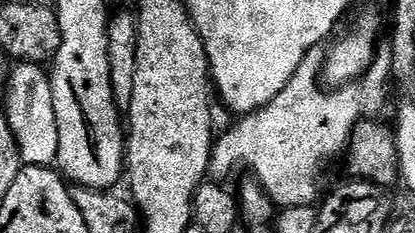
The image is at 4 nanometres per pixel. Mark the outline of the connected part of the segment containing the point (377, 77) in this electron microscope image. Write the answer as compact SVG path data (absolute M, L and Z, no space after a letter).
M377 45L376 58L364 77L339 88L322 85L325 57L323 49L310 51L302 64L298 64L298 72L290 76L290 84L286 84L286 88L282 88L270 104L252 114L243 115L221 138L219 135L215 139L210 171L213 179L225 180L245 166L252 170L251 177L263 186L277 207L317 205L321 197L316 187L320 165L347 149L354 128L365 116L379 115L376 113L392 82L391 45Z

